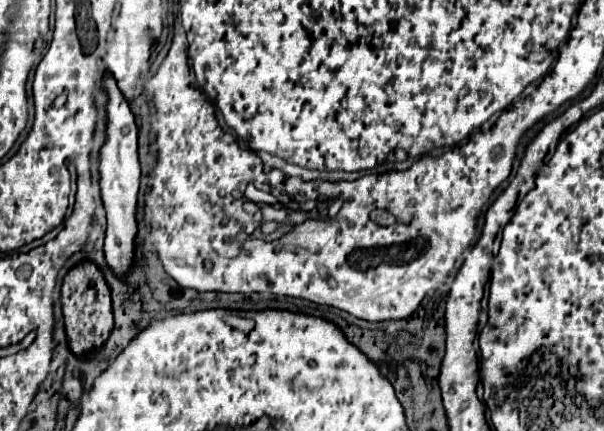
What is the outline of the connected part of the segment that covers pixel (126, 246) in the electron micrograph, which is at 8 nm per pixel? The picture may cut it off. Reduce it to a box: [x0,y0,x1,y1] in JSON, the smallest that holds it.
[99,71,139,277]

